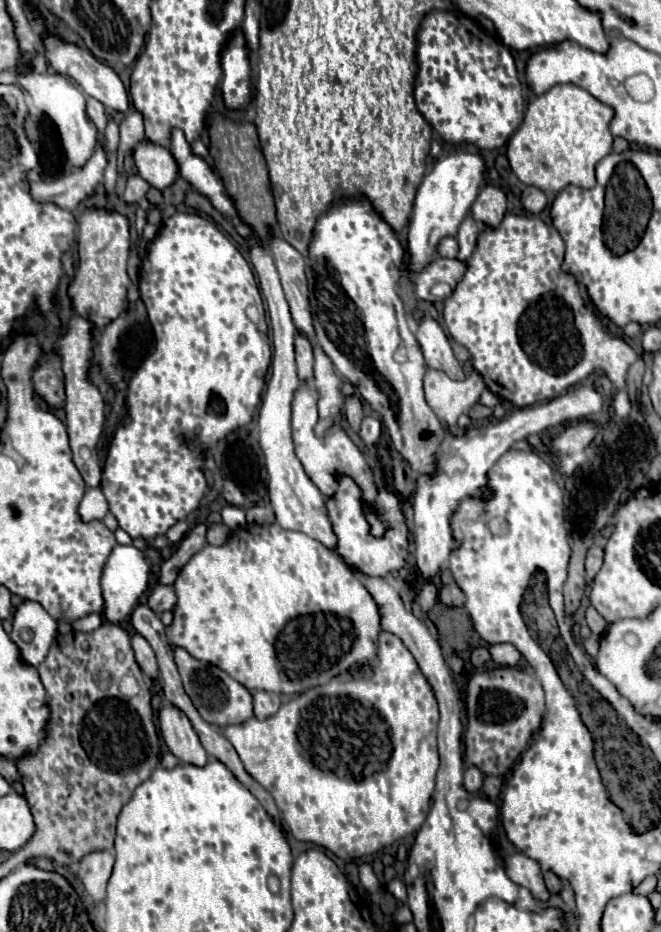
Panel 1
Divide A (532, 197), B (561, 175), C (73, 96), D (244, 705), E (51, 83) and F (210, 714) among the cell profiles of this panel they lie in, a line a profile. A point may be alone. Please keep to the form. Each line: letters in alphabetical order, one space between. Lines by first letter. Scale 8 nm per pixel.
A
B
C E
D F

